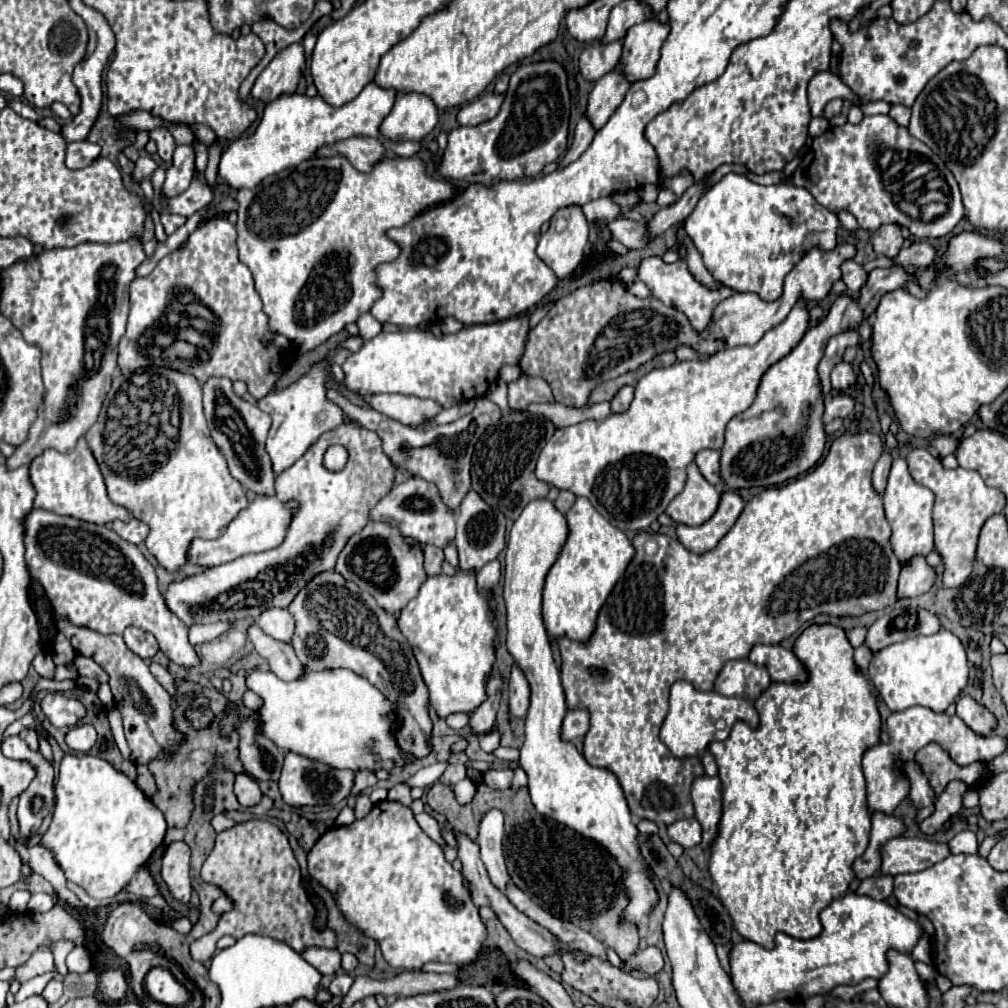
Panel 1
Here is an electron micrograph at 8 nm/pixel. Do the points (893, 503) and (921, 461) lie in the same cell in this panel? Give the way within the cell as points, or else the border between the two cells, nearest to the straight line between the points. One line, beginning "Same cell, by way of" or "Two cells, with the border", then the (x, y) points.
Two cells, with the border (904, 455), (910, 475), (912, 475), (914, 481), (918, 485), (927, 487), (934, 493), (935, 501), (932, 509), (933, 548)

